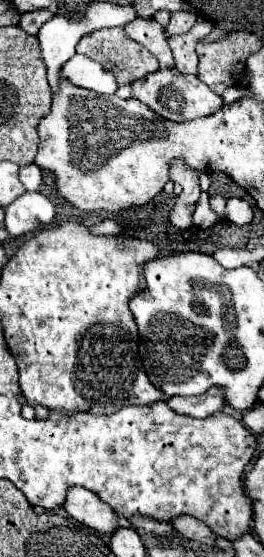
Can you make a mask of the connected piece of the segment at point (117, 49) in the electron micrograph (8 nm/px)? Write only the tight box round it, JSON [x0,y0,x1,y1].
[76,27,158,85]

